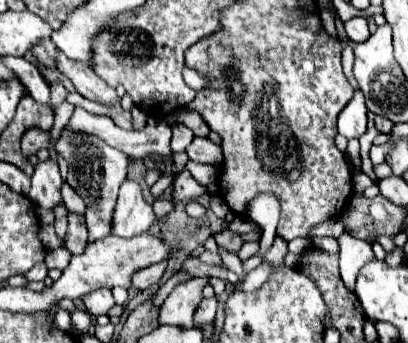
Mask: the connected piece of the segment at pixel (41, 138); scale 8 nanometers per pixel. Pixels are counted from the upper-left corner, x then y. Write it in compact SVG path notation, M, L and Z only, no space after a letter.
M30 129L30 133L26 133L26 137L22 137L22 151L28 155L36 155L41 149L49 149L49 145L49 131Z

